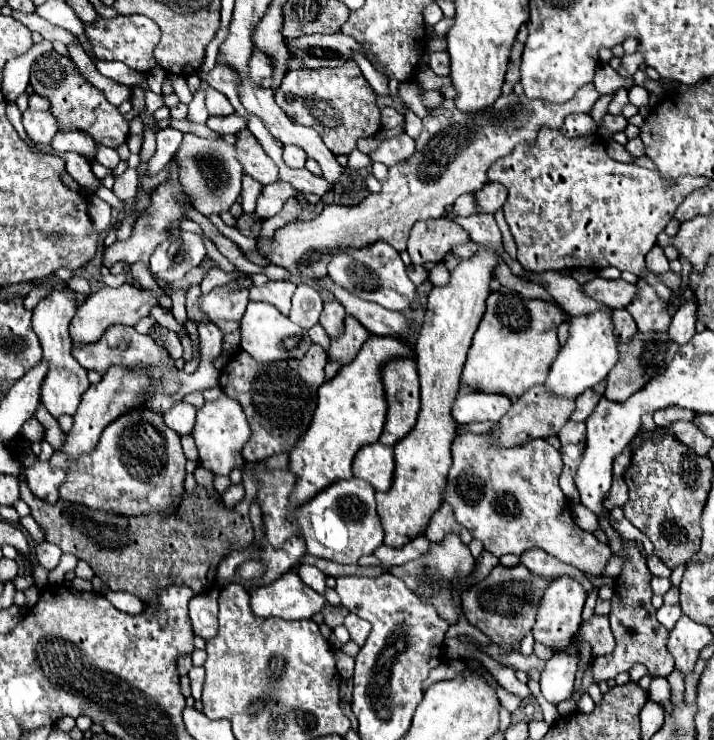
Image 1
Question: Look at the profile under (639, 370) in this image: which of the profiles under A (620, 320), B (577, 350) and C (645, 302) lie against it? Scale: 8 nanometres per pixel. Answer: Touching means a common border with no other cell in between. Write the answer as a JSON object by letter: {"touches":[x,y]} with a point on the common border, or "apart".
{"A":{"touches":[630,340]},"B":{"touches":[616,362]},"C":{"touches":[652,331]}}

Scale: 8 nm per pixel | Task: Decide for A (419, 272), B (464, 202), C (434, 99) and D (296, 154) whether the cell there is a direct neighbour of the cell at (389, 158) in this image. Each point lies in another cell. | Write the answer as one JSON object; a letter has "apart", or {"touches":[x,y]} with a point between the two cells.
{"A":"apart","B":"apart","C":"apart","D":"apart"}

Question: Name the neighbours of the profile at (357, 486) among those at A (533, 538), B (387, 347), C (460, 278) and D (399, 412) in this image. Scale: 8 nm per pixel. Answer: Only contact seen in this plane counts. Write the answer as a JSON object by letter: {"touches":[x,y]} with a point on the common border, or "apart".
{"A":"apart","B":{"touches":[313,495]},"C":{"touches":[379,516]},"D":"apart"}

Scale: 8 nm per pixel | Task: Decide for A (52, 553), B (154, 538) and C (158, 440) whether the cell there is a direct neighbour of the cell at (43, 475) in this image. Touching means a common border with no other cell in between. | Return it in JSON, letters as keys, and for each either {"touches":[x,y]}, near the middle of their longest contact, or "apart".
{"A":"apart","B":{"touches":[33,492]},"C":{"touches":[62,480]}}

